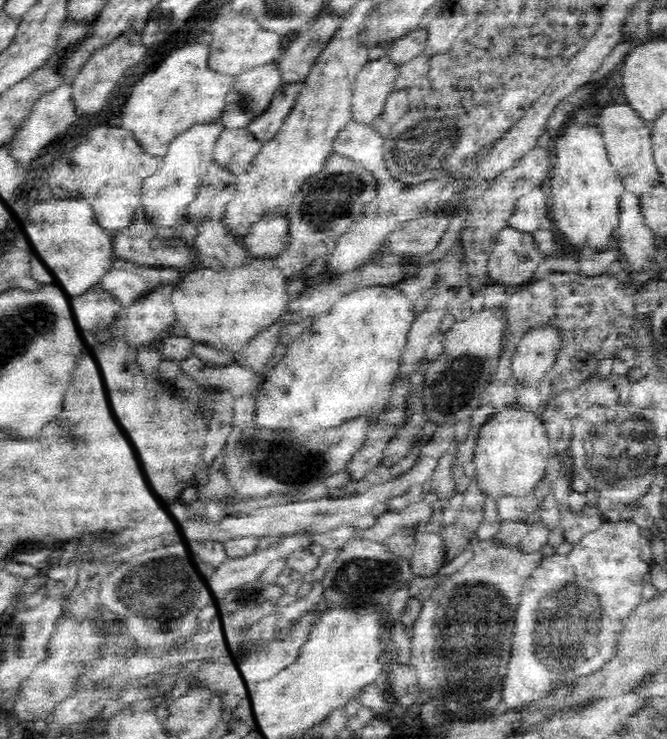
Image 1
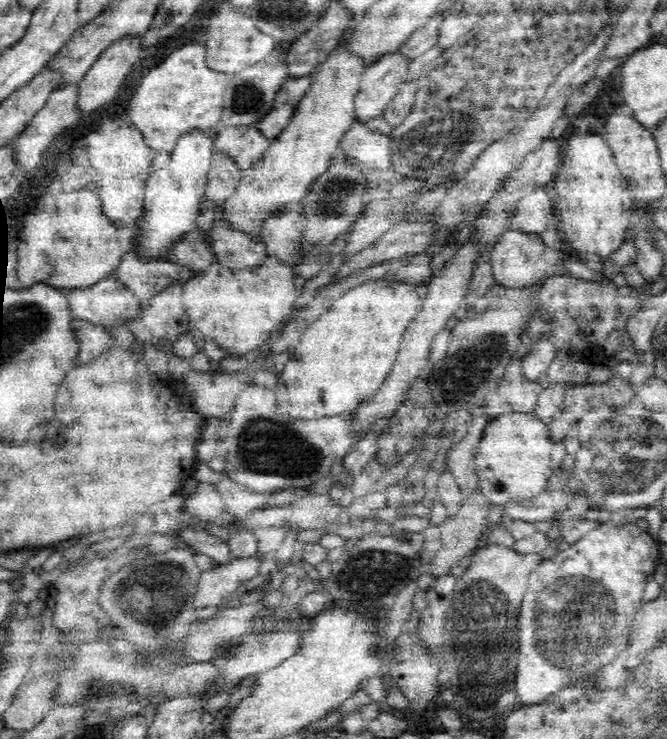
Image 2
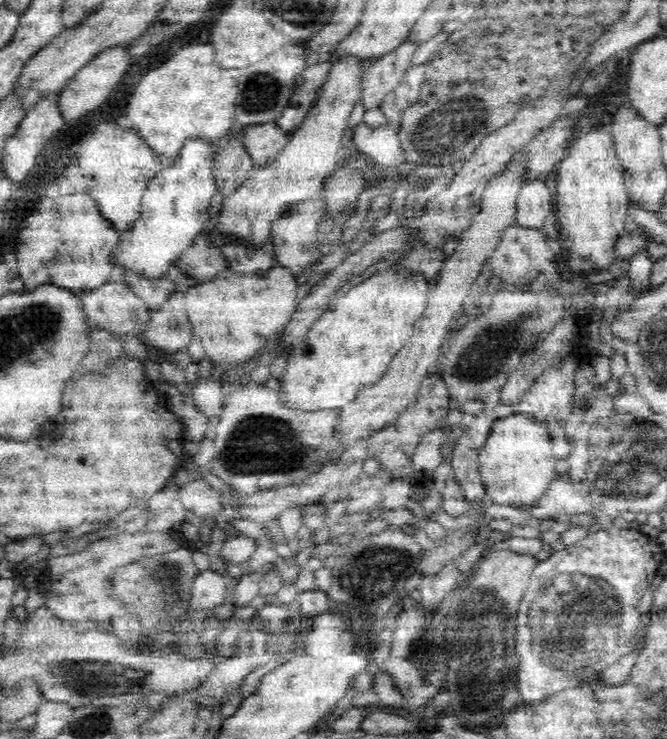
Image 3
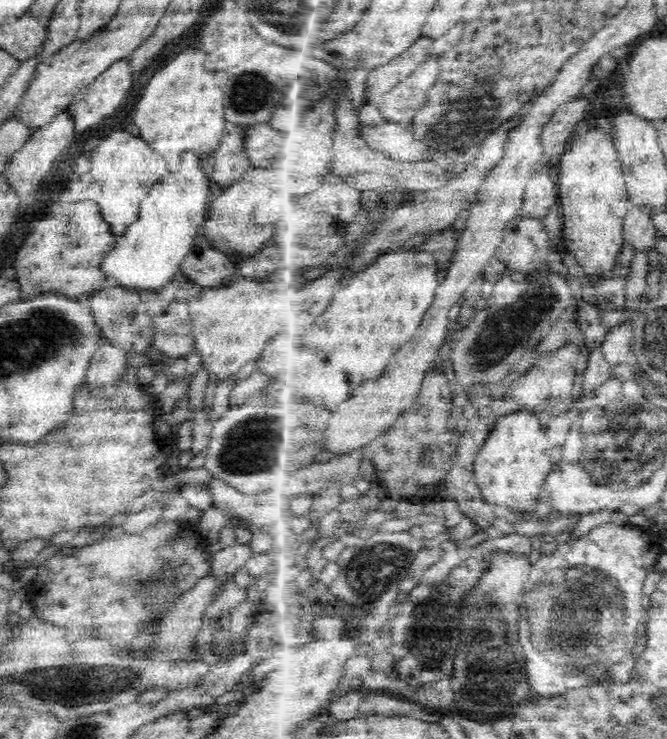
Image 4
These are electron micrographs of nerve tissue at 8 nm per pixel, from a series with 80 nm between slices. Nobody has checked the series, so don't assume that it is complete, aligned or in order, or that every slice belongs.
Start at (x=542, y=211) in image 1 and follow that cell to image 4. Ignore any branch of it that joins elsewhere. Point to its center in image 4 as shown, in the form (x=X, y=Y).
(x=540, y=193)

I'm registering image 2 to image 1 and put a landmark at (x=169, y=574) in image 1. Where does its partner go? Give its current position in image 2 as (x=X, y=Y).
(x=157, y=580)

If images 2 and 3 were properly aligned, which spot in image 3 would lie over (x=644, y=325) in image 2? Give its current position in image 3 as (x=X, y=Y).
(x=636, y=327)

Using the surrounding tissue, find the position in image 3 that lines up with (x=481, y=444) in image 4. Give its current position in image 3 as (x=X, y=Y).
(x=484, y=443)

